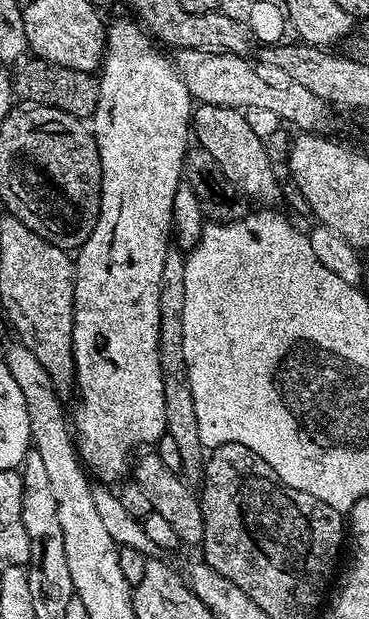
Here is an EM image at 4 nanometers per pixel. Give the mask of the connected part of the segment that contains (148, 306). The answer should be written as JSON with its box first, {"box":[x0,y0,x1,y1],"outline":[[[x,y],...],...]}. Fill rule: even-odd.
{"box":[73,17,193,485],"outline":[[[128,17],[115,19],[112,23],[110,20],[106,28],[107,50],[97,75],[99,96],[93,116],[93,134],[101,161],[101,205],[93,233],[89,233],[73,259],[74,390],[77,395],[79,391],[75,419],[73,415],[73,440],[83,467],[96,480],[115,485],[124,478],[122,475],[126,471],[128,474],[131,451],[138,452],[143,449],[138,447],[146,443],[158,444],[167,430],[163,370],[159,360],[161,273],[165,273],[165,257],[169,250],[167,242],[173,239],[173,201],[185,175],[183,161],[189,150],[193,100],[172,60],[158,51],[160,48],[156,40],[142,23]]]}

